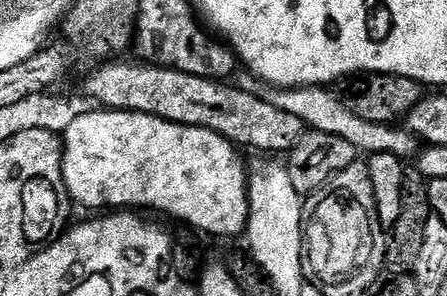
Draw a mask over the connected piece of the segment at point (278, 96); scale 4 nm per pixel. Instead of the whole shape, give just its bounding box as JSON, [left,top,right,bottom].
[240,76,420,160]

